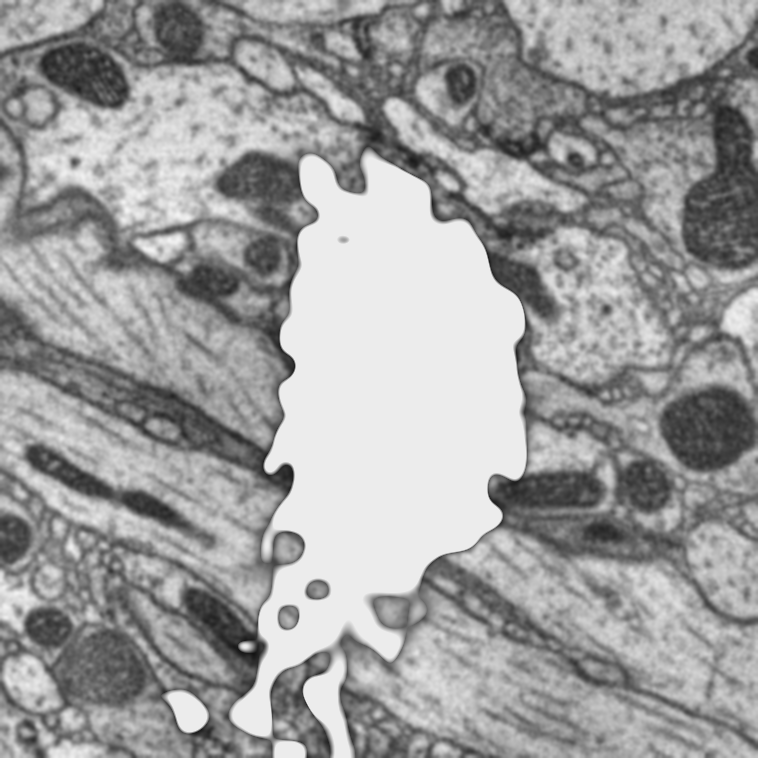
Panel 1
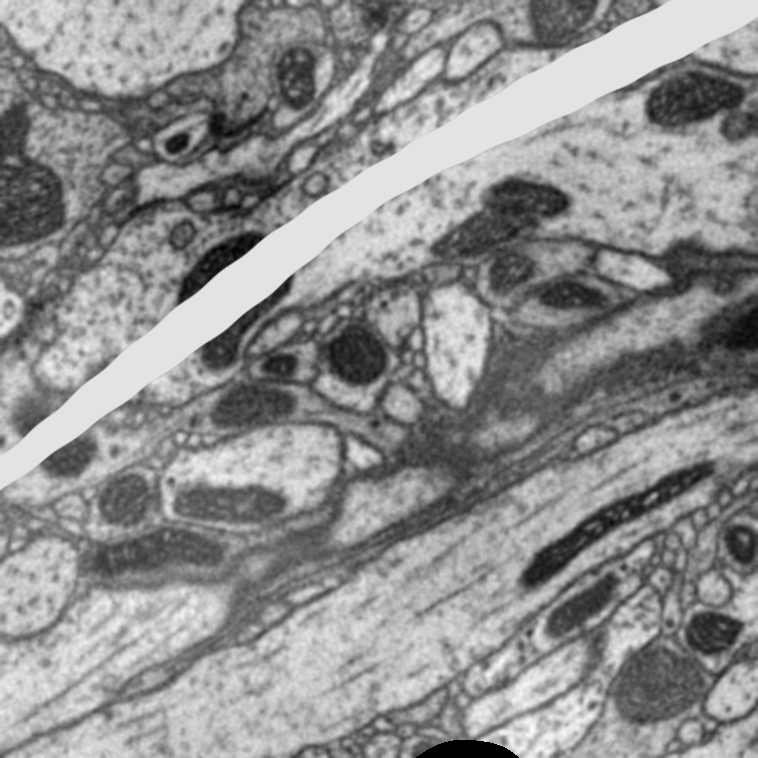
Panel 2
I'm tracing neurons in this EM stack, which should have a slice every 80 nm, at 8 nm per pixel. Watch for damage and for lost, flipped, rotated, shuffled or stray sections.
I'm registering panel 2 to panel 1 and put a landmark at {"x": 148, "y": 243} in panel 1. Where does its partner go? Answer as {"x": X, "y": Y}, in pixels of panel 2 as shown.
{"x": 619, "y": 259}

